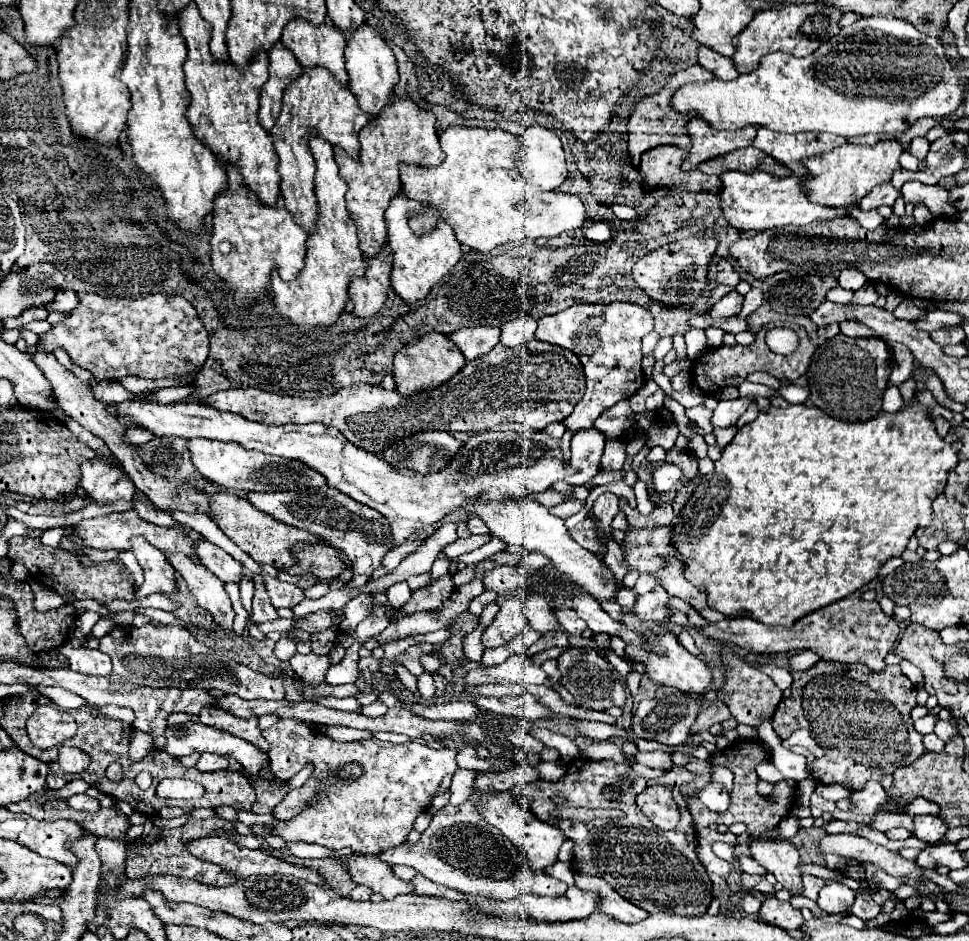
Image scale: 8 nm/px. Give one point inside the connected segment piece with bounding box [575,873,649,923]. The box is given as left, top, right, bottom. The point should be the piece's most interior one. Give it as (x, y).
(610, 902)

